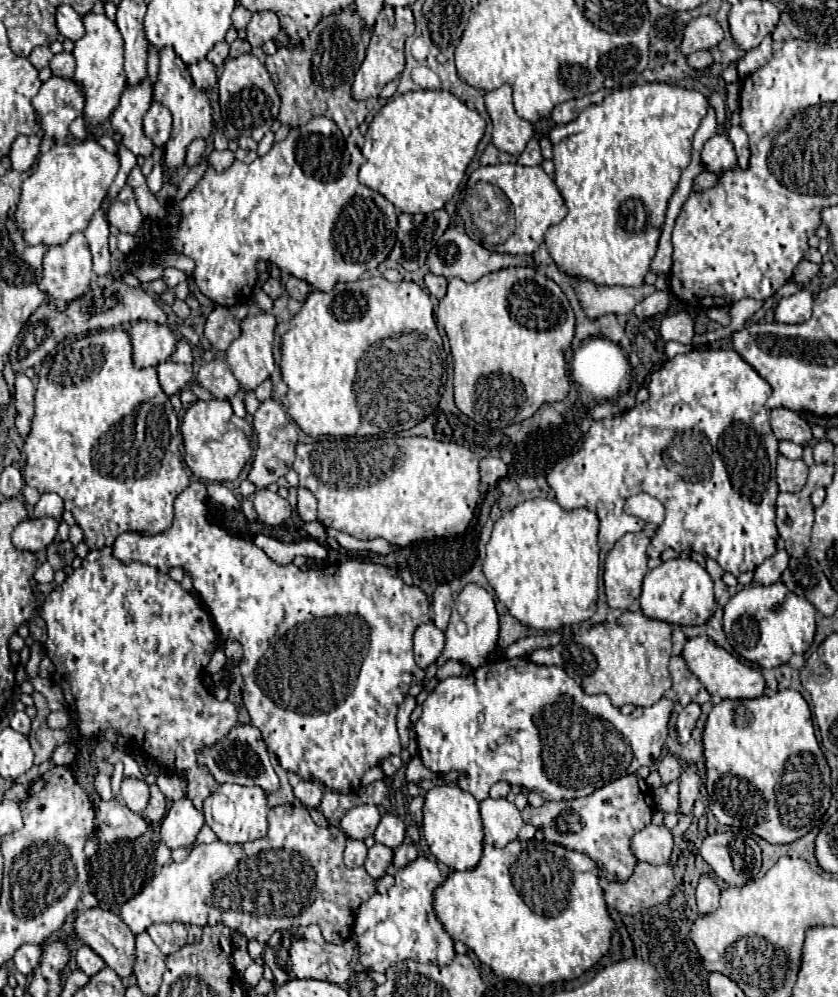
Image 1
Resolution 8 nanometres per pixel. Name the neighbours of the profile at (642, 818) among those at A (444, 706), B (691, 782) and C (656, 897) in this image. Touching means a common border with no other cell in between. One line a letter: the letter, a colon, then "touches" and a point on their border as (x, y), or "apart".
A: touches (592, 791)
B: apart
C: touches (622, 881)

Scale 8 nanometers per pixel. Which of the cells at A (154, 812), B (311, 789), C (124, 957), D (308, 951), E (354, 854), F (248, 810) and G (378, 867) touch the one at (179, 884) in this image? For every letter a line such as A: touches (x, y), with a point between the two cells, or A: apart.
A: apart
B: touches (302, 805)
C: touches (126, 925)
D: touches (306, 925)
E: touches (344, 861)
F: touches (250, 841)
G: touches (369, 874)

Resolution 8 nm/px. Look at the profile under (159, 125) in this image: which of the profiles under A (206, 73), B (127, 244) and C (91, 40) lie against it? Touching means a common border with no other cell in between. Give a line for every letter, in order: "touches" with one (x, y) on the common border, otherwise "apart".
A: apart
B: apart
C: apart

